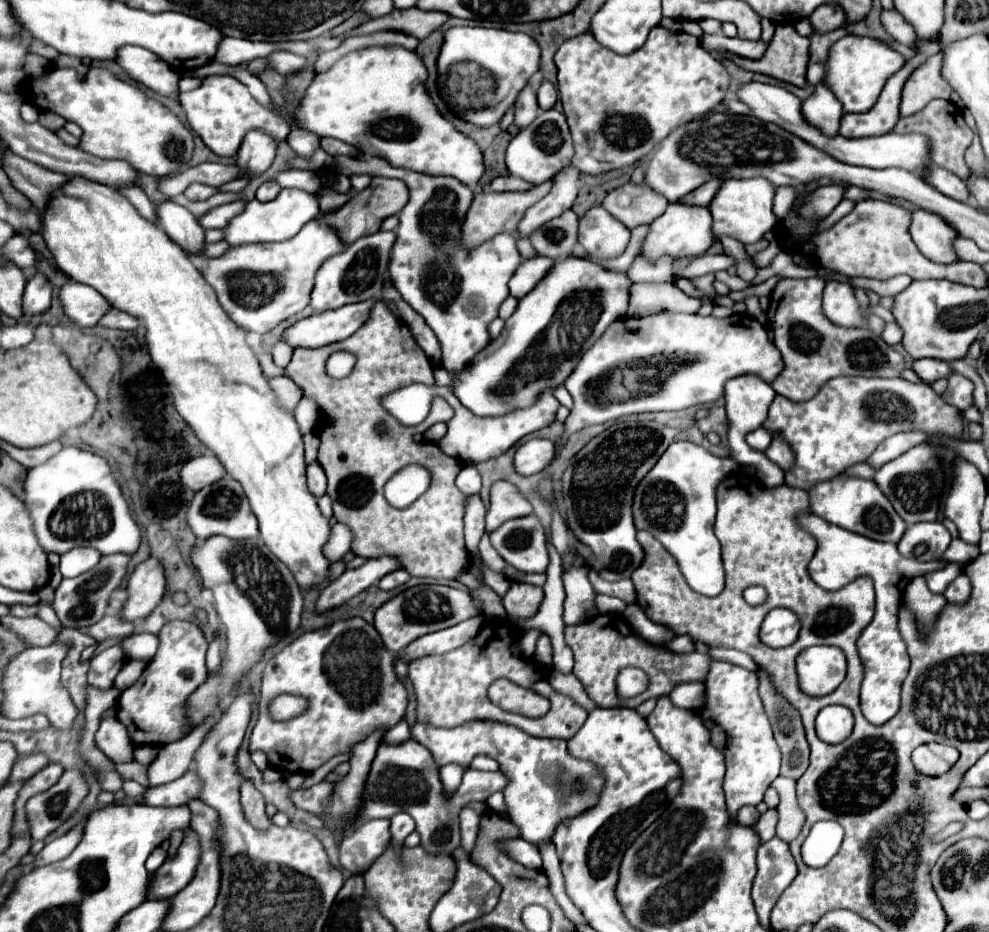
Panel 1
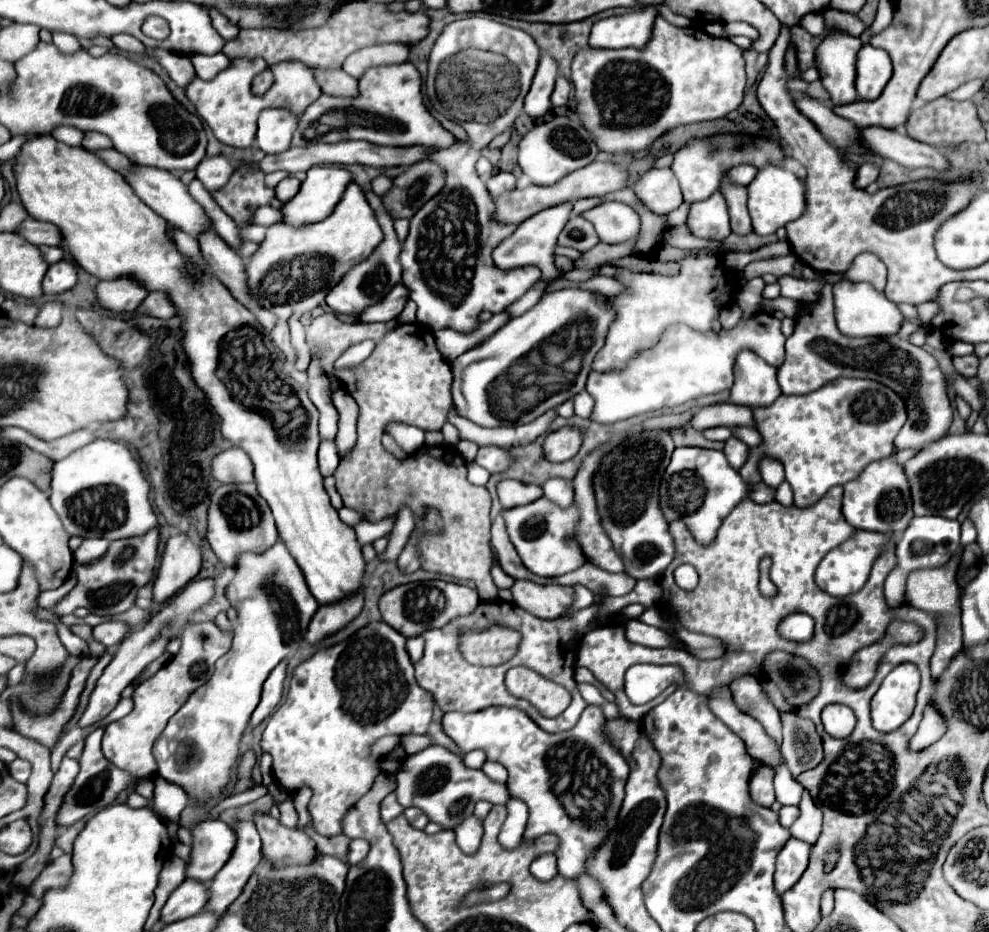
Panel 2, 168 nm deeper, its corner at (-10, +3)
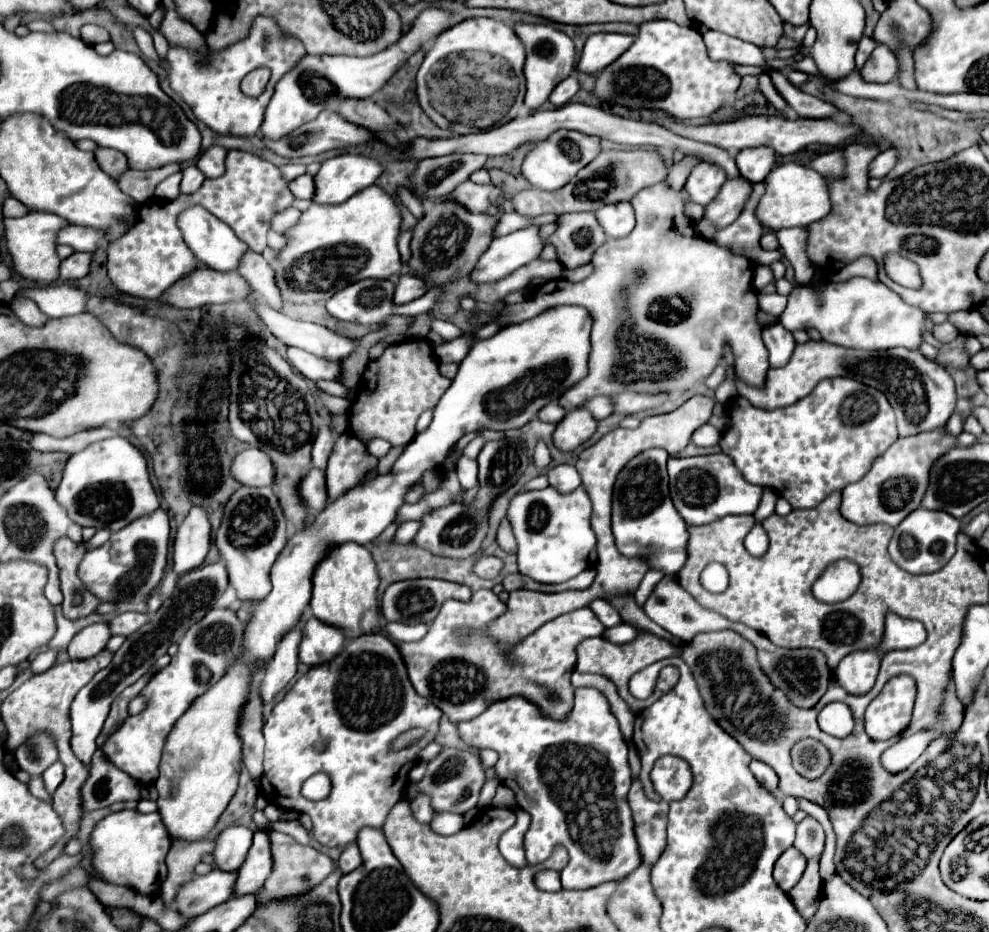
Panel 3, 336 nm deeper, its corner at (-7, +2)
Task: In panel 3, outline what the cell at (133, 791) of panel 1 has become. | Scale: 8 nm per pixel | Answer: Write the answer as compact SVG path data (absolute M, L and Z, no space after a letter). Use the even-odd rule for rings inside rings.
M226 827L214 839L214 867L222 871L236 871L242 865L250 845L252 831L248 827Z

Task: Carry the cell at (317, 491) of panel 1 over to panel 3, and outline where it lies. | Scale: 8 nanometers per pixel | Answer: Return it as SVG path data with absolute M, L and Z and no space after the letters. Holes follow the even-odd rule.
M322 427L314 439L314 449L312 449L312 463L318 469L326 469L328 465L328 457L332 453L334 447L334 433L330 431L330 427Z

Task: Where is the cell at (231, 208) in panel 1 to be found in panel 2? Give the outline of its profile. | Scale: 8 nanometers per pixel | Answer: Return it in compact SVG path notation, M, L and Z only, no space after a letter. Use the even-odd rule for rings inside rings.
M261 206L257 208L255 216L253 216L253 224L263 224L263 226L273 226L275 222L279 222L283 218L281 210L275 206Z

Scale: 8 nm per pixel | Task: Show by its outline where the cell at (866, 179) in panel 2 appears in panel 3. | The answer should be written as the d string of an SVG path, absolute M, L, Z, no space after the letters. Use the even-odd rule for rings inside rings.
M892 149L882 151L882 153L870 163L870 167L868 167L868 177L870 177L870 179L872 179L872 177L882 179L882 177L894 167L894 163L896 163L896 151L892 151Z

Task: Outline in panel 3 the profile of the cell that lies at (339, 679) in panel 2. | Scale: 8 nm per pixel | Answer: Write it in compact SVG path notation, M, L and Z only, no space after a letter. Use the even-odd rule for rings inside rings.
M368 633L346 643L340 655L320 667L312 667L286 697L274 705L272 715L264 725L264 775L260 779L262 795L268 803L280 809L294 809L306 813L312 819L312 837L326 847L346 847L356 841L356 833L362 827L382 827L390 809L402 799L408 785L408 771L418 761L418 751L434 741L438 731L438 719L442 711L426 697L418 695L408 679L404 659L398 645L382 633ZM408 729L426 729L426 735L404 747L392 751L392 741ZM314 773L326 773L332 779L332 791L322 801L308 801L302 797L302 783Z

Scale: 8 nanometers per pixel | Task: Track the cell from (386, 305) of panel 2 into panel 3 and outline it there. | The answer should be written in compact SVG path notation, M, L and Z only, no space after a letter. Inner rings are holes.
M402 275L396 283L396 291L394 291L394 303L396 305L406 305L418 297L422 297L426 293L426 285L412 275Z

